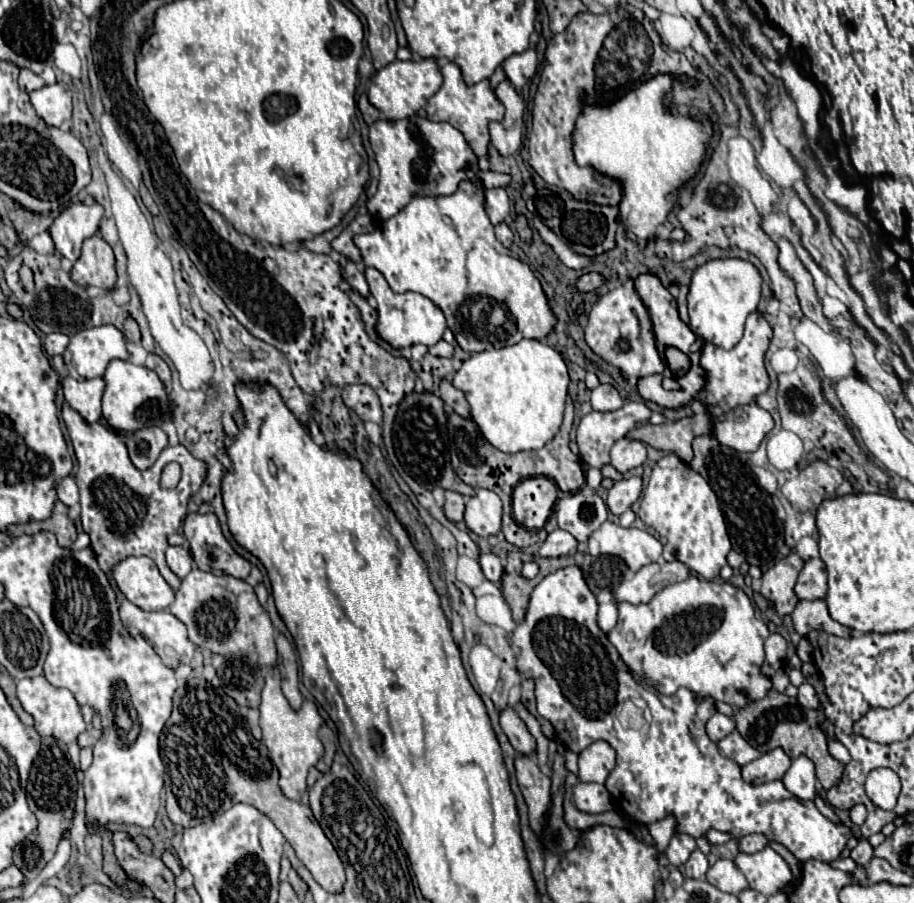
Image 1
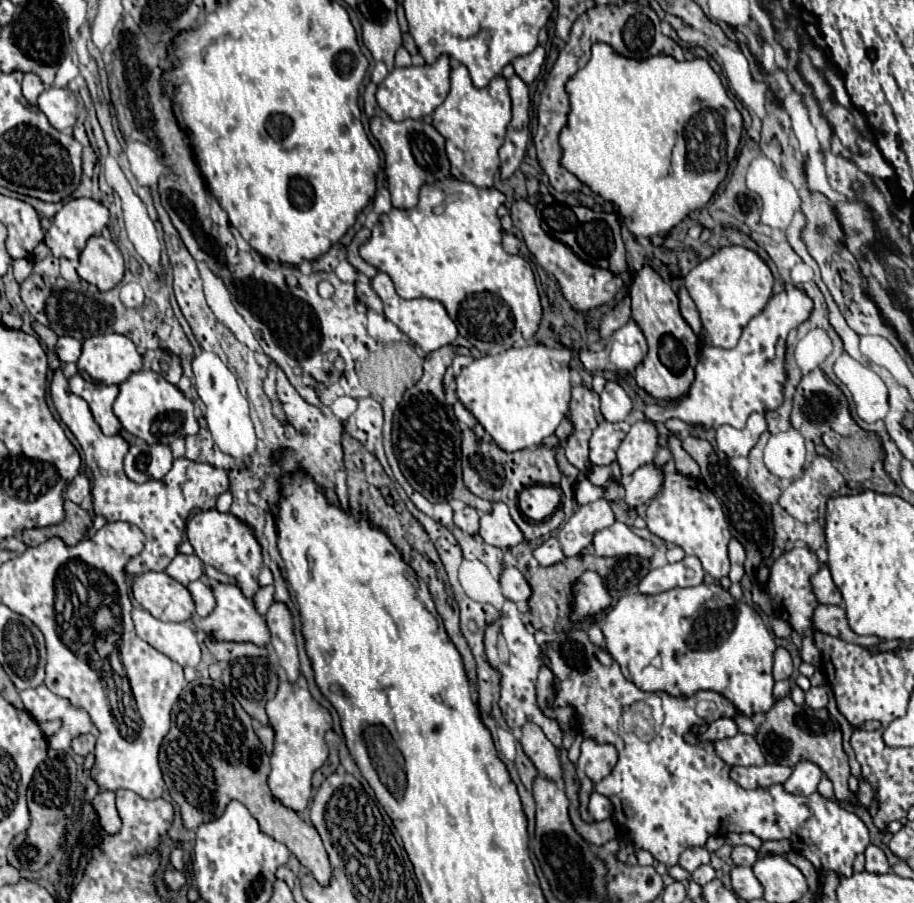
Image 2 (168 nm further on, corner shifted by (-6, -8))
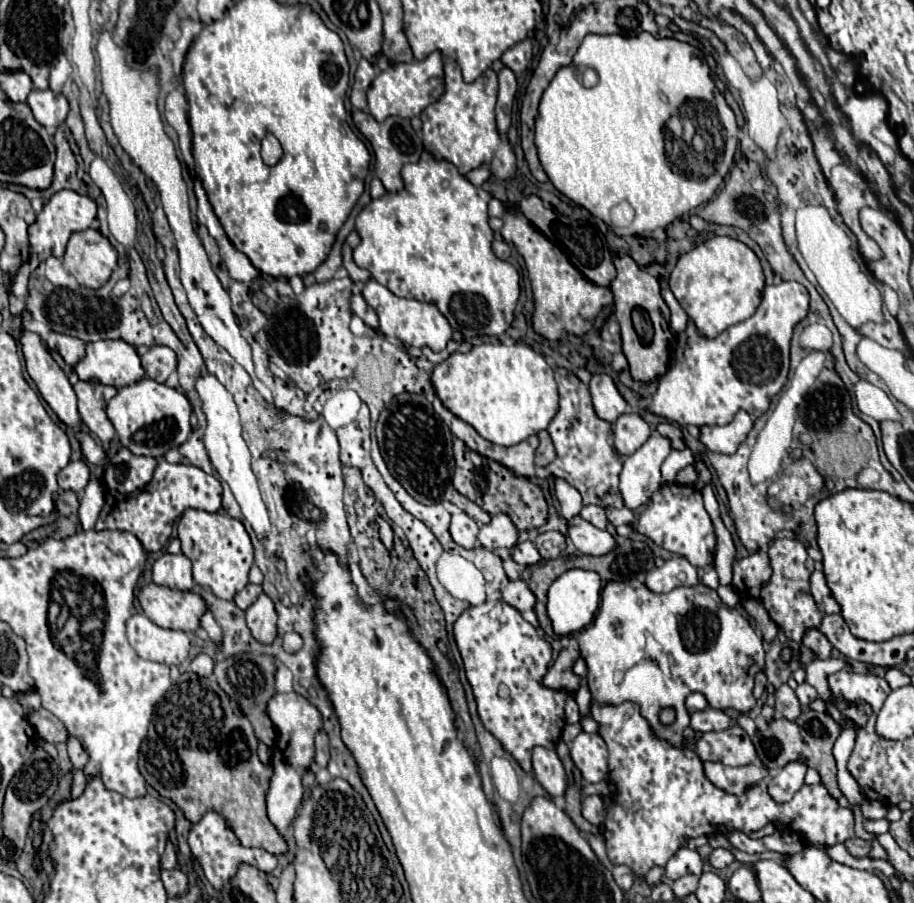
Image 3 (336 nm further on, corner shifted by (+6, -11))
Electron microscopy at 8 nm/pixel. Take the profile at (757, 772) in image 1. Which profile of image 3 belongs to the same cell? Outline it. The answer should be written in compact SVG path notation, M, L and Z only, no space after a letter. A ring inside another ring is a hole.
M706 761L704 771L716 787L720 787L720 789L732 793L732 795L742 795L748 787L754 787L760 781L770 777L768 769L762 767L762 765L728 767L728 765L722 765L722 763L708 763Z

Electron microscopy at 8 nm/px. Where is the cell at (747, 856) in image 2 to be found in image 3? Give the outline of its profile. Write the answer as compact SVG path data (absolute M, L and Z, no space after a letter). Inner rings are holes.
M724 847L714 849L712 855L710 855L710 865L712 865L714 869L724 869L724 867L728 867L732 861L734 861L732 851L728 851L728 849L724 849Z

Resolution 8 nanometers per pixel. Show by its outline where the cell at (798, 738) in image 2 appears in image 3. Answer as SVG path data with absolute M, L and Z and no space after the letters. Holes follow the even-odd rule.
M802 709L800 717L794 719L794 721L772 719L772 723L768 723L768 727L760 729L752 741L754 741L754 747L756 747L758 759L770 771L780 769L786 763L800 759L804 765L816 767L820 771L822 785L828 789L828 793L834 799L840 799L842 793L840 793L838 783L836 783L836 763L834 763L834 757L832 757L832 745L834 745L838 735L840 735L840 725L830 715L824 715L824 721L822 721L822 719L818 719L816 711Z

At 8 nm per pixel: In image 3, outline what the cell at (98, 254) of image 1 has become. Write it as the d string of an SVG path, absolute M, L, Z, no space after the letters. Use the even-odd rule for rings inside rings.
M96 229L74 233L64 255L66 271L72 273L80 285L90 289L100 289L110 279L116 261L116 249Z

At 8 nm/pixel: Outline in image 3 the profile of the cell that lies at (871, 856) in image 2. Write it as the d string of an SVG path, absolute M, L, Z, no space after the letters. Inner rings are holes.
M858 837L848 839L848 843L844 843L844 845L846 845L848 853L854 855L854 857L866 857L868 851L870 851L870 843L868 843L868 841L862 841L862 839L858 839Z

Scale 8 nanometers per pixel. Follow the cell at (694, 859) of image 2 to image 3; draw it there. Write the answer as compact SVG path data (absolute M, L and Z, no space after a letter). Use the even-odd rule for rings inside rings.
M682 847L682 849L676 851L676 855L666 863L666 877L674 881L674 879L678 879L680 875L686 875L686 873L700 875L700 873L702 873L702 859L700 859L698 851L692 851L692 849Z

